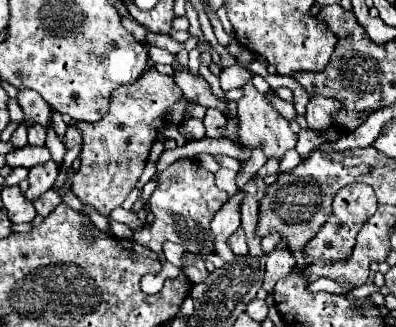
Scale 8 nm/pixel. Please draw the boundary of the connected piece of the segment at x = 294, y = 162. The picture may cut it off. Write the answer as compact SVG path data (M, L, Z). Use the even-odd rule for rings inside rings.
M291 149L285 153L284 158L281 160L278 171L289 171L295 168L301 162L301 160L302 159L297 151L295 149Z

